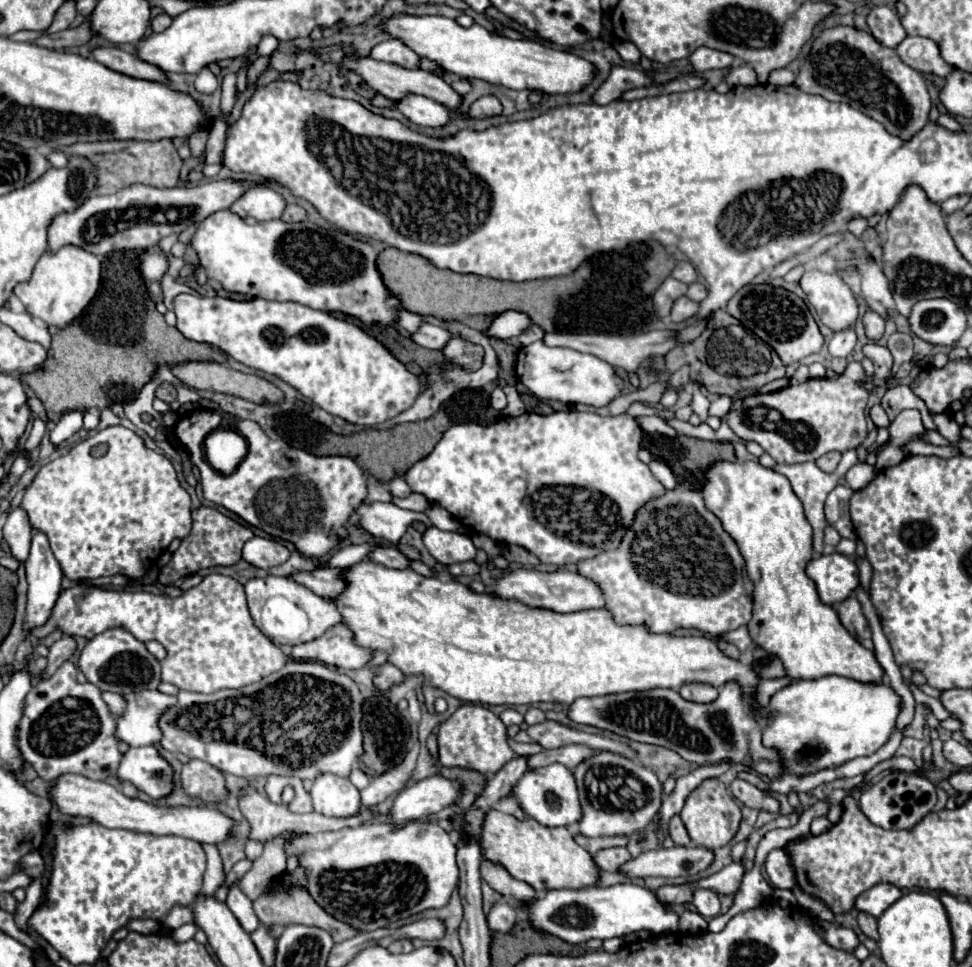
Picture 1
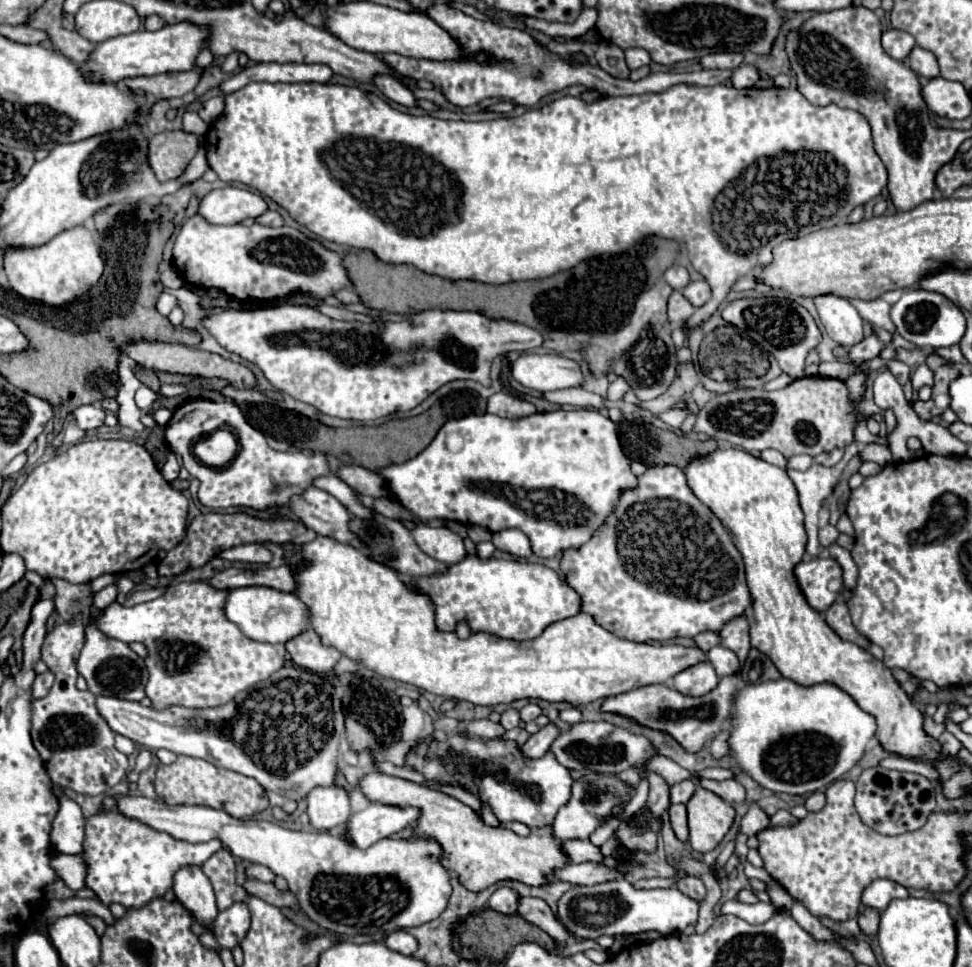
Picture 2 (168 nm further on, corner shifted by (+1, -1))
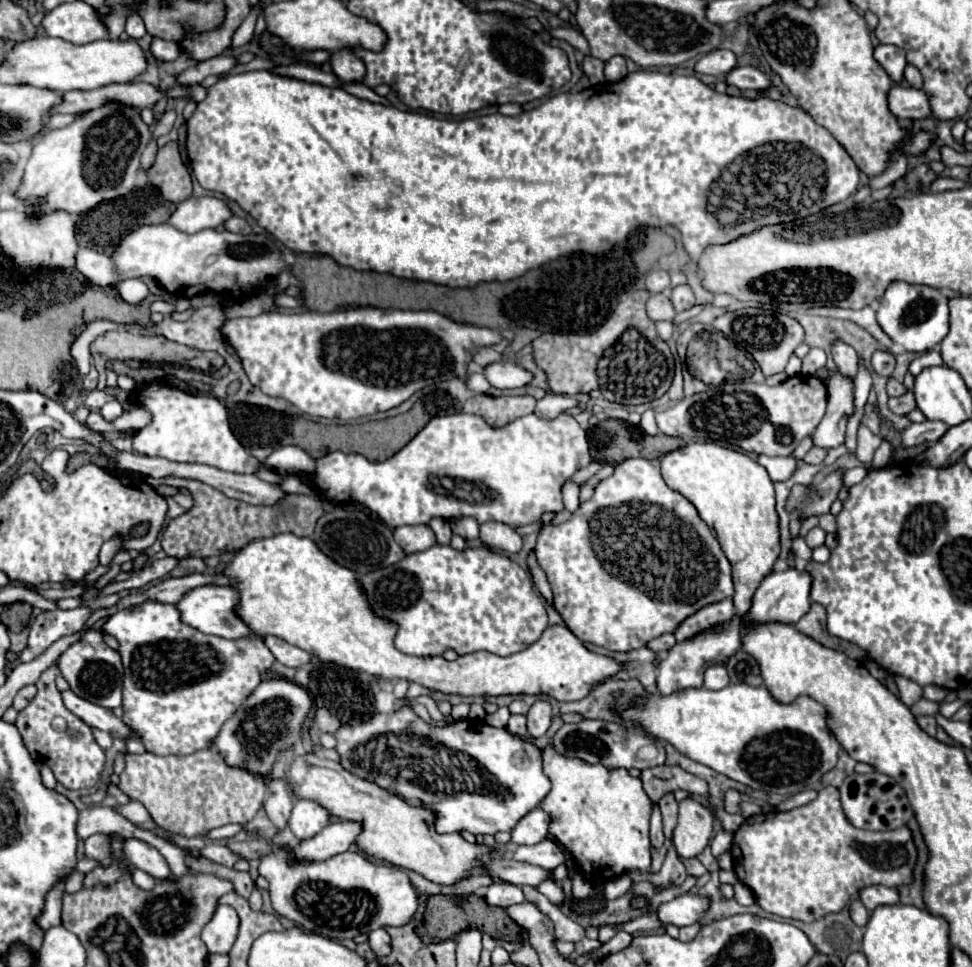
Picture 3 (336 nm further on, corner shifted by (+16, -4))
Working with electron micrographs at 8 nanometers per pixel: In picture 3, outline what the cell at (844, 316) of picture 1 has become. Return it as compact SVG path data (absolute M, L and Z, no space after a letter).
M836 338L832 342L832 358L834 358L838 370L844 376L848 376L848 378L856 376L856 372L858 372L858 354L850 344L846 344L844 340Z

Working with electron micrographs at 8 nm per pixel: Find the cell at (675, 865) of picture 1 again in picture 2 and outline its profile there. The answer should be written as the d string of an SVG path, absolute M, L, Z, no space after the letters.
M565 863L553 871L555 881L567 881L573 885L595 885L611 879L619 879L619 869L607 869L601 863Z

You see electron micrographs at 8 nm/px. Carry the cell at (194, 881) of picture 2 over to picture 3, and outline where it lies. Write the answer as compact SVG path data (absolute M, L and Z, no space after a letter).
M124 840L124 854L134 868L148 872L152 878L176 880L176 876L170 872L168 862L164 860L164 856L160 856L160 852L156 852L156 848L140 840Z

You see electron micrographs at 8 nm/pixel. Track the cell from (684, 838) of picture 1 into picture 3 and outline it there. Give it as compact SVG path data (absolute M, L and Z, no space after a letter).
M668 794L660 800L660 812L662 812L662 822L664 822L664 836L670 840L672 838L672 830L676 826L676 818L678 818L678 802L674 800L674 794Z

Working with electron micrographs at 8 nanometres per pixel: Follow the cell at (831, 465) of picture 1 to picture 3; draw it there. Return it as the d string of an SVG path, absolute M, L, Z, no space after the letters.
M812 446L810 452L804 456L804 462L806 464L822 464L824 458L826 458L826 450L818 448L818 446Z

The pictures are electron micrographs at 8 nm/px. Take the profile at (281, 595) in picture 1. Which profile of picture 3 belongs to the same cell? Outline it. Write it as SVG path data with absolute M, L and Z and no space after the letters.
M208 584L208 586L200 586L192 592L188 592L180 602L178 602L178 608L182 612L182 620L194 628L198 628L200 632L204 634L214 634L214 636L222 636L222 638L228 638L228 640L238 640L238 638L260 638L260 634L256 634L236 612L236 606L240 604L240 594L234 590L234 588L228 588L228 586L214 586L214 584Z

